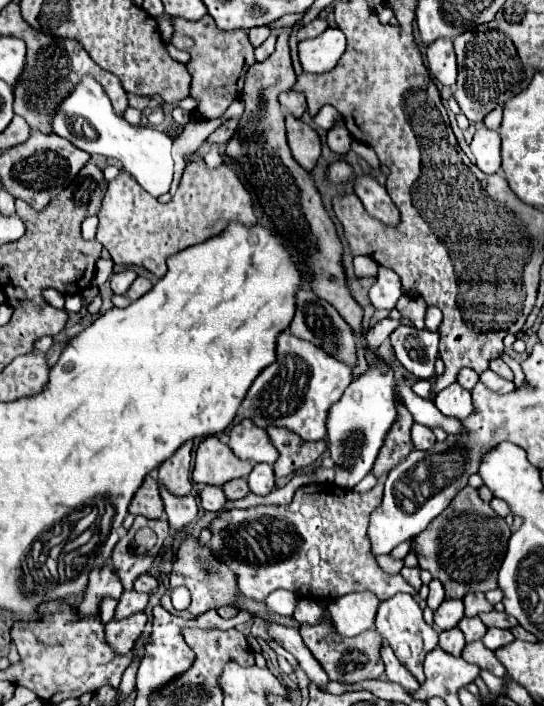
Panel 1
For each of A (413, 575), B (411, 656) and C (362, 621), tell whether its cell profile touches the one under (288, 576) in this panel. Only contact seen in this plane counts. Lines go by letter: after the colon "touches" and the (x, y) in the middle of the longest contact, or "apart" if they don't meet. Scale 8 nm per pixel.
A: touches (407, 582)
B: touches (398, 593)
C: touches (357, 592)

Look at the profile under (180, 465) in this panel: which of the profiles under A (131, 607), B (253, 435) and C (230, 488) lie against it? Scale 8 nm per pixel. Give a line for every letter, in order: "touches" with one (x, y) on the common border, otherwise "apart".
A: apart
B: apart
C: apart

